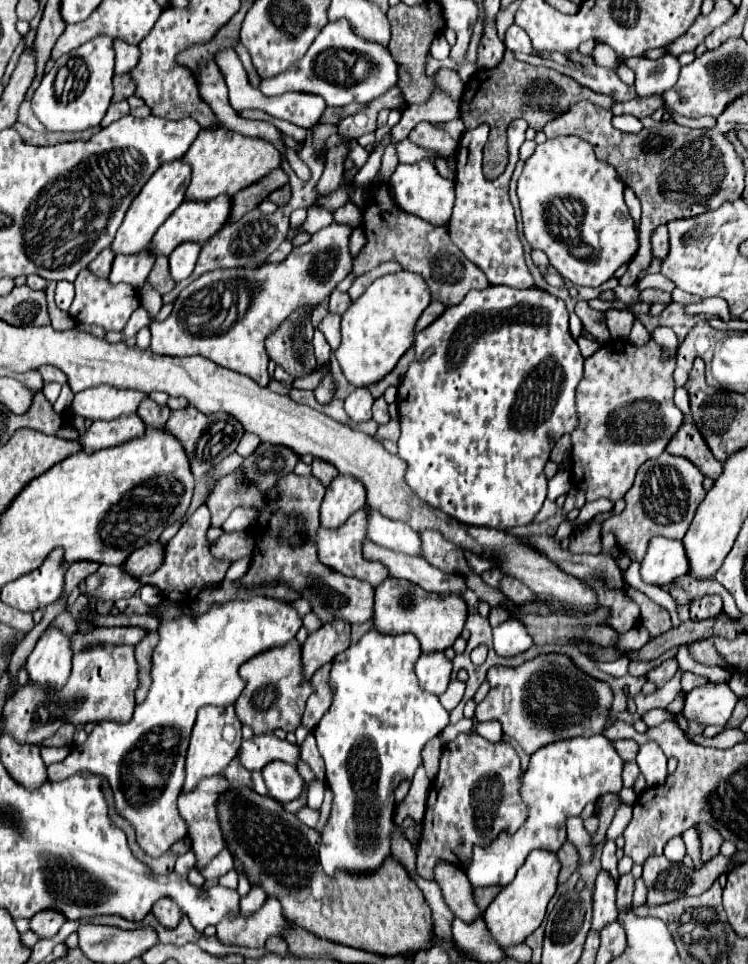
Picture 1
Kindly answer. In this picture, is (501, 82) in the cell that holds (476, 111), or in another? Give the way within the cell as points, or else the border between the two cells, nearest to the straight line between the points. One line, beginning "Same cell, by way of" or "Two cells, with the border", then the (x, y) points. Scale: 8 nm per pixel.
Same cell, by way of (482, 108), (494, 96)

